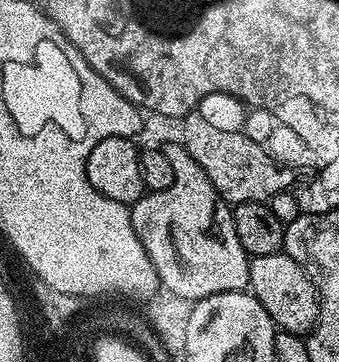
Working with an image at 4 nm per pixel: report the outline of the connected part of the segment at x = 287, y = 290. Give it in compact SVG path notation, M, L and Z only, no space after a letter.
M283 253L251 256L248 287L279 330L304 337L315 328L320 318L320 297L311 274L297 260Z

